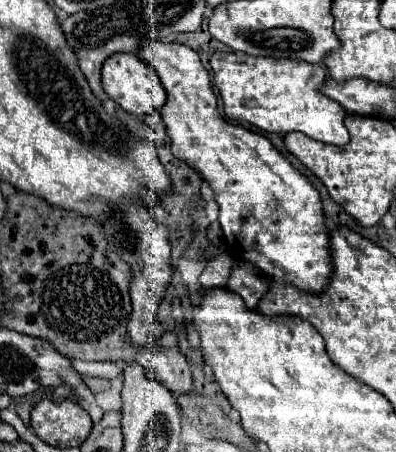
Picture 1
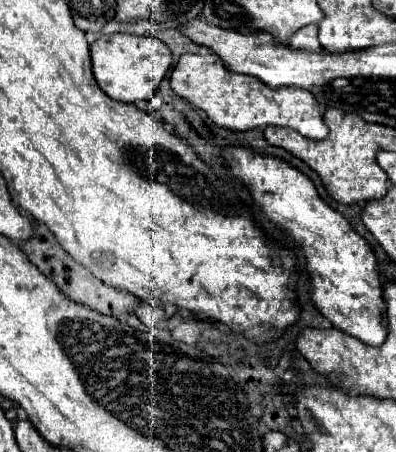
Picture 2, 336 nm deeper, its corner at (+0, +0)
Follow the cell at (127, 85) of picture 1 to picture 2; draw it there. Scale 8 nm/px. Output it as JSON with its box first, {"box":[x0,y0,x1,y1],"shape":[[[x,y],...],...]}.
{"box":[91,34,171,104],"shape":[[[109,34],[95,40],[91,46],[91,66],[99,88],[113,100],[133,104],[137,100],[149,100],[157,90],[159,82],[165,78],[171,66],[169,48],[153,36],[133,36],[133,34]]]}

